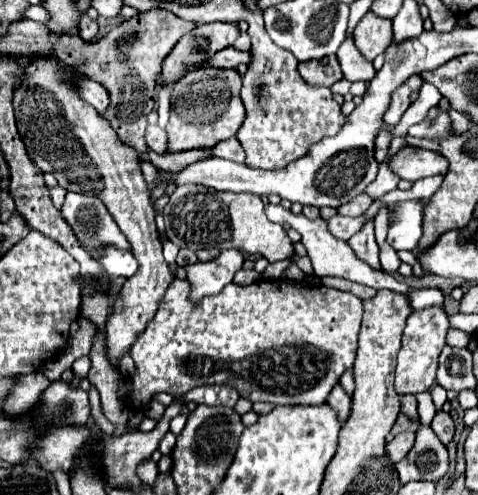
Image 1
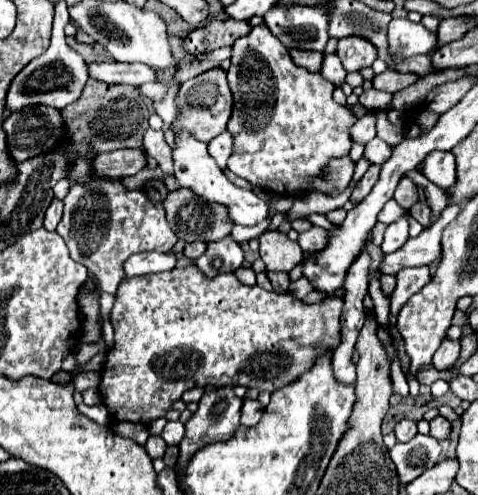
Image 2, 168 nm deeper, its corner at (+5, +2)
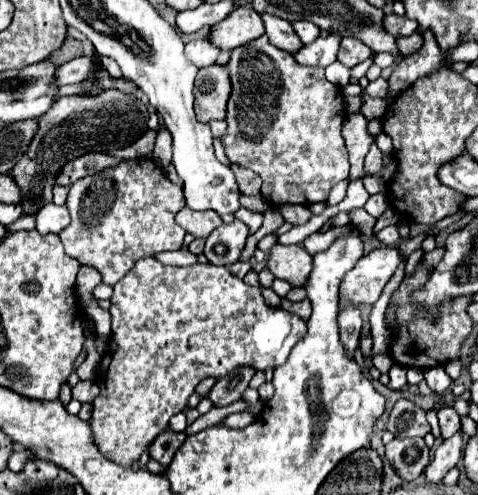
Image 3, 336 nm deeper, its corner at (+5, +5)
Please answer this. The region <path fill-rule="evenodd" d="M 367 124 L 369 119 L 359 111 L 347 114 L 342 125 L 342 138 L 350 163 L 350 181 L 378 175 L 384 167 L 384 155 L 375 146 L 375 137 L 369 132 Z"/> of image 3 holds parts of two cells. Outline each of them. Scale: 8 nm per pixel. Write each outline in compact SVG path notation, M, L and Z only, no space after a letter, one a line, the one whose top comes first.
M361 111L347 114L342 125L342 138L348 150L350 163L350 181L355 178L364 178L364 158L375 143L375 137L369 132L369 119Z
M375 143L371 145L369 153L365 155L364 158L364 173L366 176L375 176L378 175L384 167L384 155L379 148L375 146Z

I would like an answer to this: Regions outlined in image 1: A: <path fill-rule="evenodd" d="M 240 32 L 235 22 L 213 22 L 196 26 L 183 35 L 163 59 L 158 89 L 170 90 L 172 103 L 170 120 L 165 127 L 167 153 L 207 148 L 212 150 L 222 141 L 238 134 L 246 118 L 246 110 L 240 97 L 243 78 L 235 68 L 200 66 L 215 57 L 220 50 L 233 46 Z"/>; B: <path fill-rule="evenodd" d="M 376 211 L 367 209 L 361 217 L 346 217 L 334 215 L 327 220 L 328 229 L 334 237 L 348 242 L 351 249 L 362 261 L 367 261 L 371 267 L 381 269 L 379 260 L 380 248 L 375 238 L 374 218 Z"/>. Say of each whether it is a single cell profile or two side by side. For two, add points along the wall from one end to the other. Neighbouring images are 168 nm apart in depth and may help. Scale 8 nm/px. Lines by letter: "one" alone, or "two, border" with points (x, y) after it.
A: two, border (199, 67), (197, 66), (188, 71), (170, 89)
B: two, border (372, 220), (368, 218), (347, 241)

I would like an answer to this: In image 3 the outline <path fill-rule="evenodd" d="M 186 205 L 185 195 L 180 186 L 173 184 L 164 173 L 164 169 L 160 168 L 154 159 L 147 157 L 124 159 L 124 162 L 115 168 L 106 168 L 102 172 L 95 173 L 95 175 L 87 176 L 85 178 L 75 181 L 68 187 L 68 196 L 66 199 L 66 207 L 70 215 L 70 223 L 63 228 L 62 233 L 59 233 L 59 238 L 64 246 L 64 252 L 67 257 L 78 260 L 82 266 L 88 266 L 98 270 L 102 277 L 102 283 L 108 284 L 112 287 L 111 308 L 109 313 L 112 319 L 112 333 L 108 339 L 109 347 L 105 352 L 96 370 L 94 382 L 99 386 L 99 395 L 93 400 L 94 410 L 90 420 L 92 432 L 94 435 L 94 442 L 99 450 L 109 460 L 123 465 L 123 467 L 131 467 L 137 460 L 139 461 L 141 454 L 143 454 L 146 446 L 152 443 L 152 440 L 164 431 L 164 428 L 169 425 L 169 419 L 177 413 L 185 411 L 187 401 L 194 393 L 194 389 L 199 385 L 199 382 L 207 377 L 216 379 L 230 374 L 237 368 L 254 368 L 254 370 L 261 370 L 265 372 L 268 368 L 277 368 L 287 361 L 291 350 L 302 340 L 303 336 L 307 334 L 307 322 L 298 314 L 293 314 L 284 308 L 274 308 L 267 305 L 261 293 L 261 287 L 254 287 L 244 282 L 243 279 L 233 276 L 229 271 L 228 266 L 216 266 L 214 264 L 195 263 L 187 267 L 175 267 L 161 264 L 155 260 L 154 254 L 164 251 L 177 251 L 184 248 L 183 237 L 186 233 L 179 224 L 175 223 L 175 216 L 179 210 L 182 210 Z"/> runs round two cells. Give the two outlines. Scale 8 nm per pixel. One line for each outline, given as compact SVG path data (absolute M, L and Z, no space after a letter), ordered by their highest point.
M147 157L124 159L119 166L106 168L95 175L79 179L68 187L66 207L70 223L58 235L67 257L78 260L82 266L98 270L102 283L115 287L140 258L154 257L158 252L184 248L183 237L186 233L175 223L175 216L185 205L183 189L168 180L164 169L160 168L154 159Z
M144 257L135 262L135 265L128 270L127 274L115 284L115 287L112 287L111 308L108 311L112 319L112 333L110 339L108 339L107 352L102 355L96 376L93 379L101 392L93 400L93 415L88 421L92 428L95 445L99 447L105 457L123 465L123 467L131 467L136 460L139 461L146 446L150 445L152 440L169 425L169 419L186 410L188 399L204 378L219 379L237 368L244 367L265 372L268 368L275 369L287 361L287 357L290 356L295 344L298 344L299 340L302 340L303 336L307 334L307 322L298 314L293 314L293 312L289 312L281 306L274 308L267 305L261 292L261 287L251 286L245 283L243 279L233 276L228 266L195 263L192 266L175 267L161 264L161 262L155 260L155 257Z

